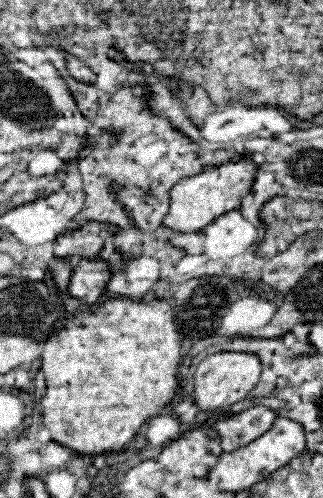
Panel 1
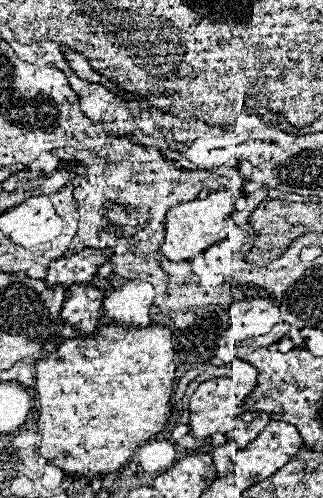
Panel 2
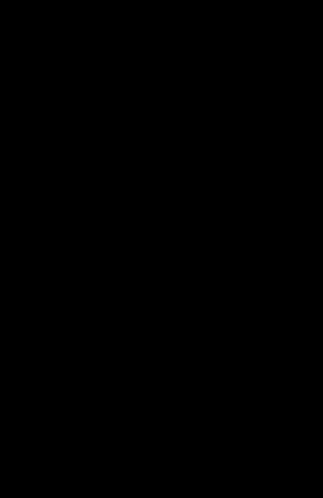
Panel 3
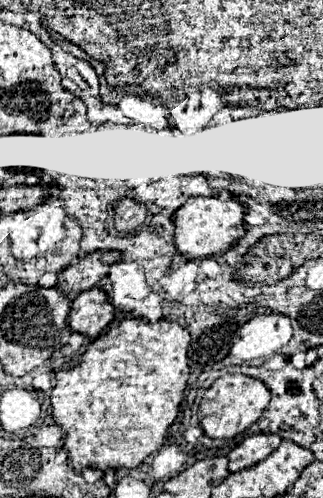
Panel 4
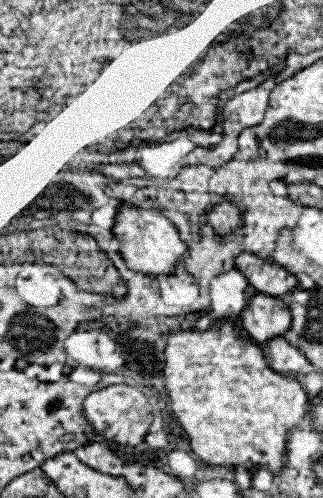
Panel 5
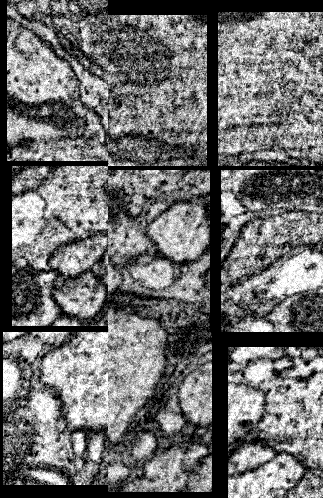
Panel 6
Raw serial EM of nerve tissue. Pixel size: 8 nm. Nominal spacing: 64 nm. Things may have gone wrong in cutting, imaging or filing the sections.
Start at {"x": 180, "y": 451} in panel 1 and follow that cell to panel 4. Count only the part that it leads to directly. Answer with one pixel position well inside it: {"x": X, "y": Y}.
{"x": 197, "y": 483}

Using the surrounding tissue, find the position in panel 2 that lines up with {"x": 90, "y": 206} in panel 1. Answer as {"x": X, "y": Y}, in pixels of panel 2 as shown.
{"x": 87, "y": 230}

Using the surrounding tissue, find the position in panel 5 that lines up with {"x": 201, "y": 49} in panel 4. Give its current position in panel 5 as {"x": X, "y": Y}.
{"x": 90, "y": 55}

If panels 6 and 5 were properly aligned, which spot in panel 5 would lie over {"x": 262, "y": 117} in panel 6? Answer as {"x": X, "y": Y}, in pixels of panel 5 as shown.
{"x": 52, "y": 94}

